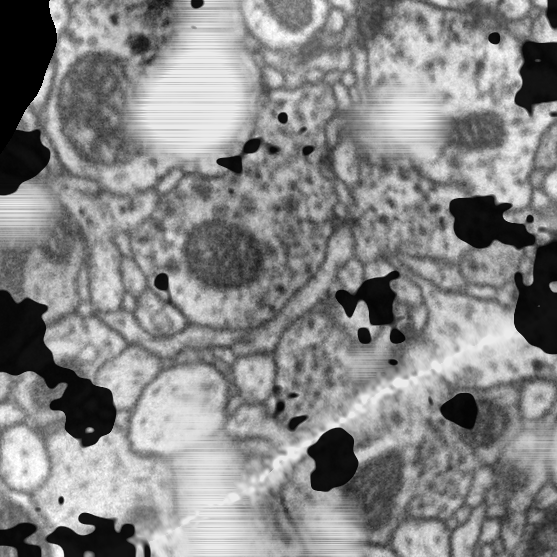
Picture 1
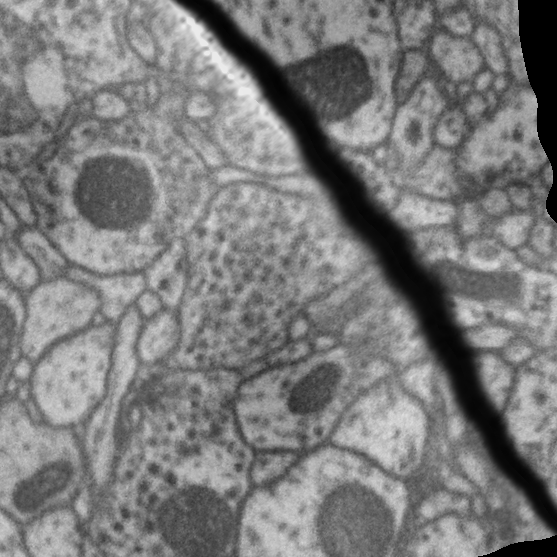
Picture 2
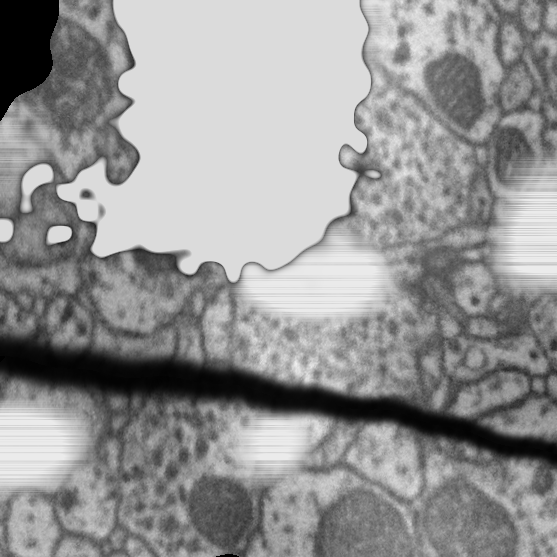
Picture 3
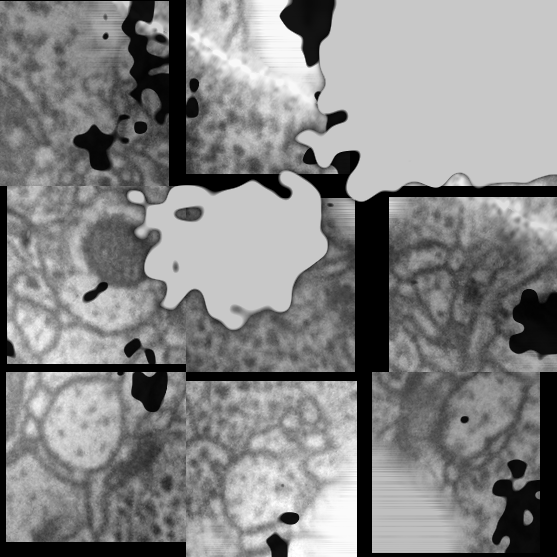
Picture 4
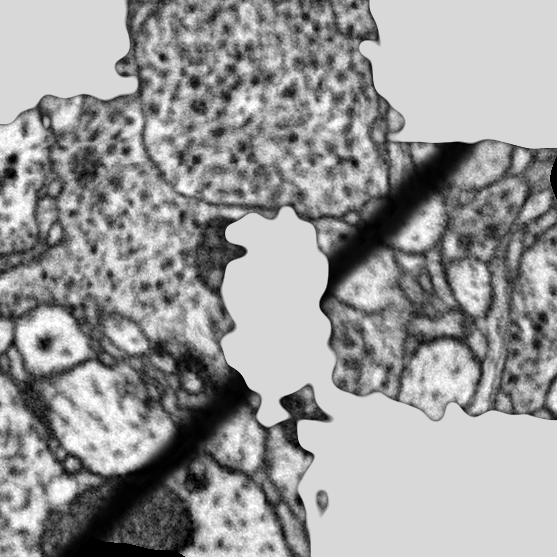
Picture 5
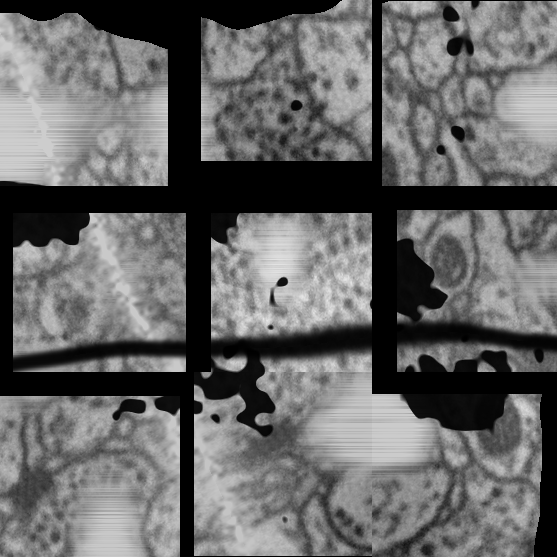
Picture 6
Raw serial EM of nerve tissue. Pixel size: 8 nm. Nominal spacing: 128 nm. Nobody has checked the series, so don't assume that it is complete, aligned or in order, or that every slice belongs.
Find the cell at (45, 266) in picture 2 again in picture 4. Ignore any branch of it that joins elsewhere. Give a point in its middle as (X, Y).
(30, 286)

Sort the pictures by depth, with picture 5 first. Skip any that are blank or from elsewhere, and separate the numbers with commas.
5, 6, 3, 4, 2, 1

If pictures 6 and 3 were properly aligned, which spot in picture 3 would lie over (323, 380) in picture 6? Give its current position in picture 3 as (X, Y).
(408, 363)

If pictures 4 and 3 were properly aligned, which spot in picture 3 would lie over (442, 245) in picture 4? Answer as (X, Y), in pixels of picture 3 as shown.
(475, 241)

